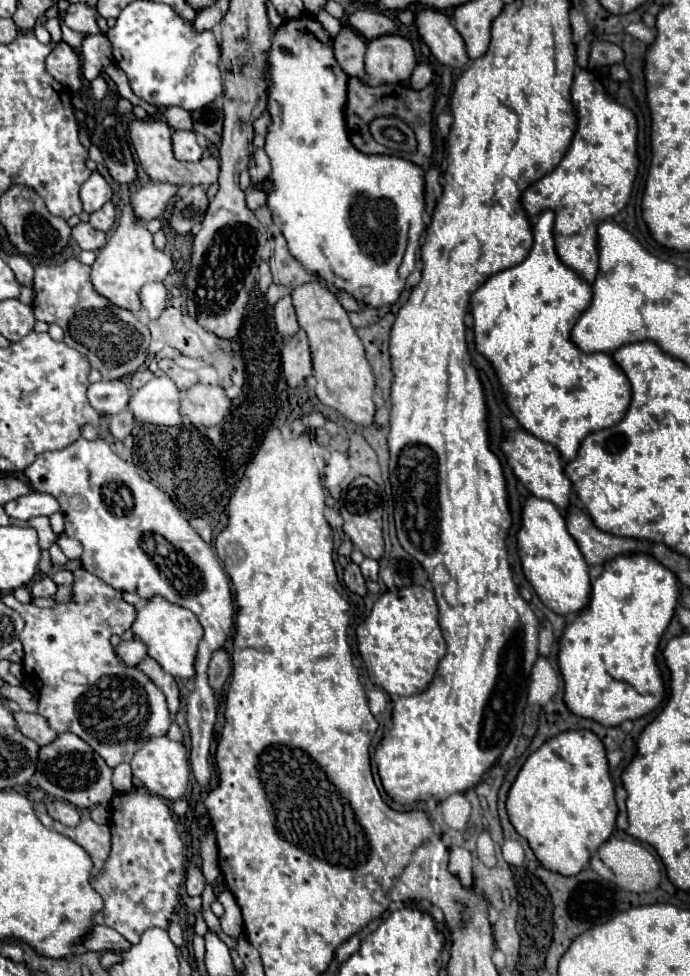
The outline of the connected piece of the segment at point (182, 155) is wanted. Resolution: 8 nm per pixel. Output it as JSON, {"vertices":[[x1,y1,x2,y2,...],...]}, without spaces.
{"vertices":[[174,132,172,134,172,146,174,146,174,156,178,160,196,162,202,156,202,148,198,146,194,132]]}

